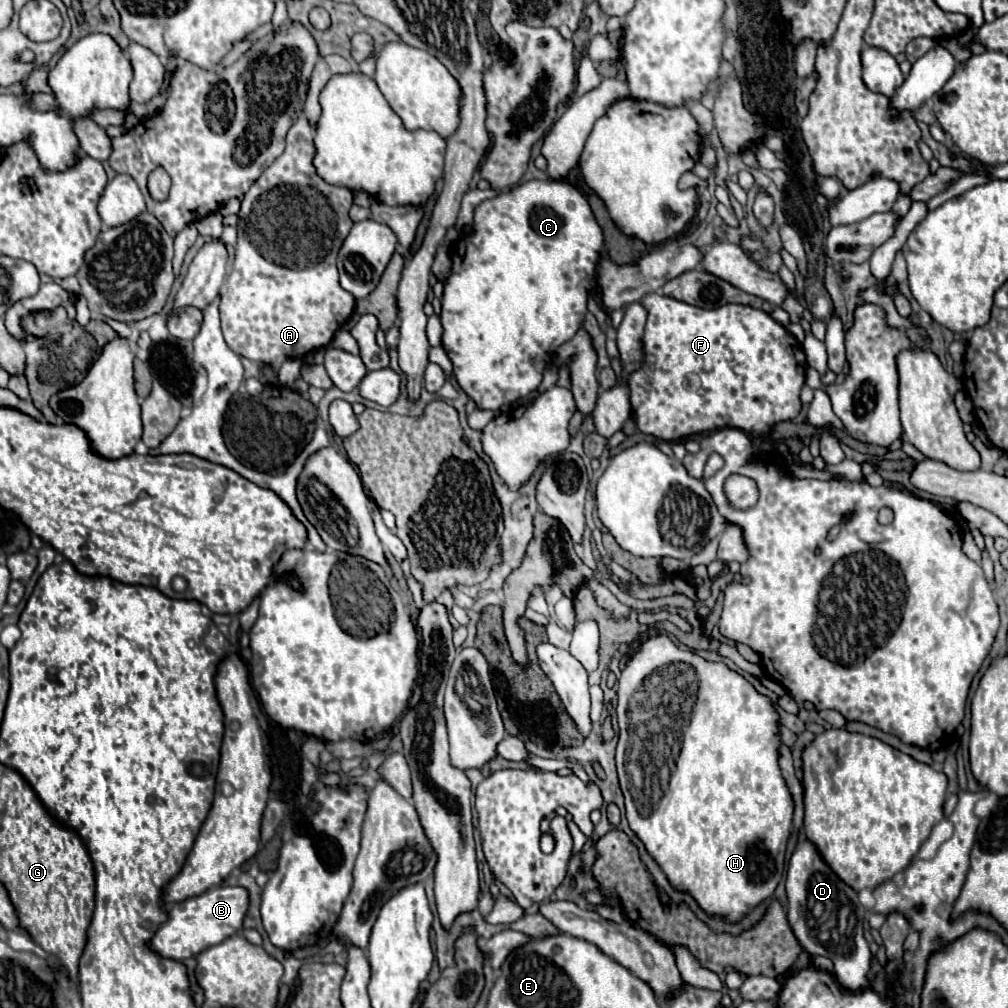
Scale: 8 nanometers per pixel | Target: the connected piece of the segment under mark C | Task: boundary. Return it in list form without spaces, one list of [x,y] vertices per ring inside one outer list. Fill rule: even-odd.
[[[528,181],[520,187],[514,187],[508,193],[500,193],[498,197],[484,201],[476,213],[474,213],[474,229],[466,237],[464,255],[458,255],[458,251],[452,251],[452,273],[444,283],[444,297],[442,297],[442,325],[444,325],[444,349],[448,351],[448,357],[454,365],[454,375],[458,379],[458,385],[470,395],[478,407],[492,409],[492,411],[508,411],[508,405],[518,401],[518,397],[528,395],[530,391],[536,391],[542,381],[544,367],[552,361],[554,349],[558,349],[562,343],[574,337],[574,333],[582,327],[584,313],[586,313],[586,299],[588,291],[594,285],[596,275],[596,263],[600,260],[602,251],[602,229],[594,219],[594,213],[586,201],[586,197],[572,187],[570,183],[562,181]]]

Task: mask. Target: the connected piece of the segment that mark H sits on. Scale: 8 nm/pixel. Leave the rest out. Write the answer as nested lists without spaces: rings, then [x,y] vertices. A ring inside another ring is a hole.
[[[654,633],[644,637],[630,653],[626,667],[622,669],[622,675],[616,683],[616,717],[620,725],[620,737],[616,747],[616,765],[618,765],[618,777],[620,787],[626,799],[626,817],[632,827],[632,831],[644,841],[648,853],[656,859],[656,863],[666,873],[668,881],[678,891],[688,891],[696,897],[700,907],[708,911],[710,915],[724,915],[728,921],[738,921],[750,911],[754,905],[758,905],[762,899],[770,897],[784,873],[784,855],[786,855],[786,843],[792,831],[792,813],[794,813],[794,801],[792,793],[788,791],[788,785],[782,777],[778,757],[780,757],[780,715],[774,707],[774,703],[758,693],[754,685],[744,679],[740,673],[732,671],[726,663],[720,661],[706,661],[700,655],[692,651],[682,651],[678,645],[674,645],[668,635]],[[690,693],[696,693],[696,705],[690,713]]]

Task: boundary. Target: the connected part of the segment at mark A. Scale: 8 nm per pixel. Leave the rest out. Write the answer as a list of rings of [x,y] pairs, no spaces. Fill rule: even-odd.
[[[298,117],[286,133],[284,153],[254,181],[242,199],[238,213],[238,243],[232,273],[220,293],[222,333],[228,347],[260,365],[272,365],[276,371],[286,357],[306,357],[330,343],[332,335],[354,313],[356,299],[338,283],[336,257],[344,237],[352,227],[348,215],[352,207],[352,191],[322,181],[312,165],[314,127],[306,117]]]

